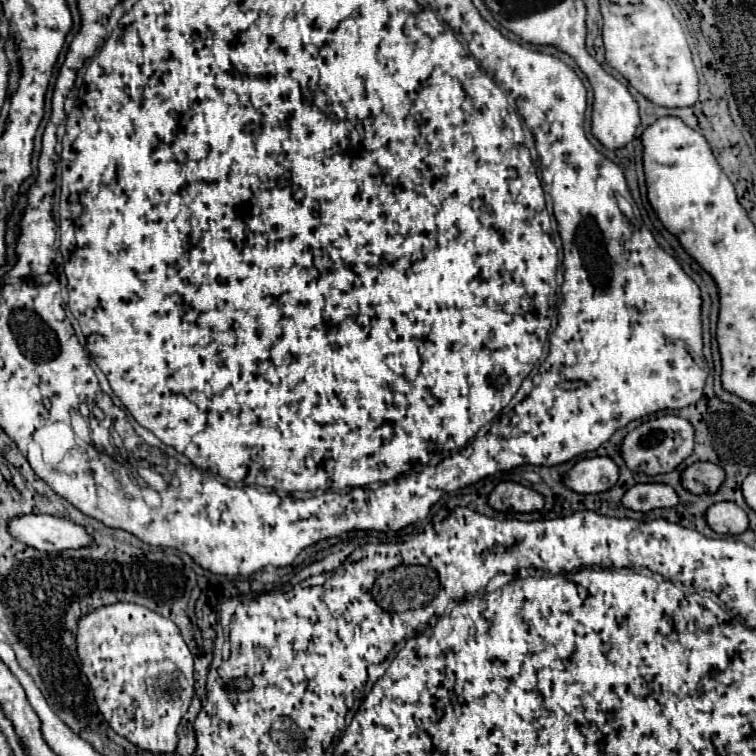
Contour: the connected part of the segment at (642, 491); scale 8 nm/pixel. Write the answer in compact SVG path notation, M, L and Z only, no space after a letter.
M662 483L634 485L622 497L624 507L632 511L642 511L642 513L660 509L660 507L674 507L676 503L678 503L678 495L674 493L674 489Z

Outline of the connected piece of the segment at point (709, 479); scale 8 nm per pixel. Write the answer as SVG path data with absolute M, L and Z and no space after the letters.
M692 463L682 473L682 487L694 495L702 493L716 493L724 481L722 469L714 463Z

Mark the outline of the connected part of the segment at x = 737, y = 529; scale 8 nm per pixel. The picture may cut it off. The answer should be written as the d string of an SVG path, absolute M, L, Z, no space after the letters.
M714 503L706 509L704 519L708 527L722 535L740 535L746 531L748 517L734 503Z

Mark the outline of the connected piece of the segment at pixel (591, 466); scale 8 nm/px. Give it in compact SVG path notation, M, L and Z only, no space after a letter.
M610 457L580 459L564 477L566 487L576 493L602 493L616 485L618 467Z

